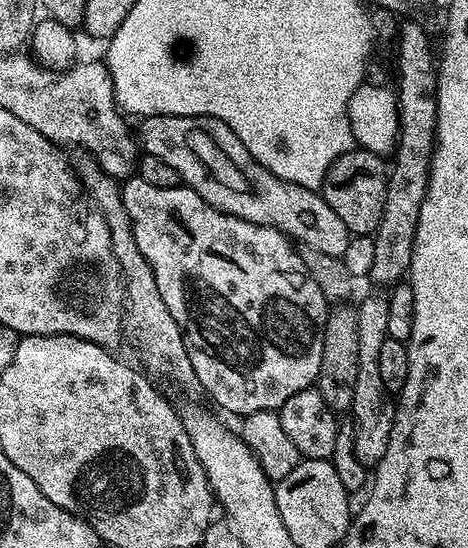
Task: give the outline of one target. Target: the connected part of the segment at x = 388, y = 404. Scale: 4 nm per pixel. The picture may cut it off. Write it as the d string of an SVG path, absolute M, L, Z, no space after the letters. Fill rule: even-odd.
M370 295L356 307L356 337L360 337L360 365L356 365L356 393L352 393L349 414L354 424L354 448L360 465L367 469L377 467L388 449L388 441L394 424L395 400L391 392L384 389L380 378L380 348L388 338L388 302L378 295Z

